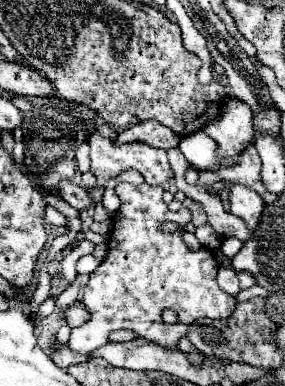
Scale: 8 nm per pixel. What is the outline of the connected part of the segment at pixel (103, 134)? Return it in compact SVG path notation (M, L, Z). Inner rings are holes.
M98 129L92 139L88 139L90 143L90 159L92 159L92 173L98 179L98 185L106 185L112 177L116 177L118 173L126 171L126 169L136 169L142 173L146 183L157 186L164 181L170 181L174 177L170 163L166 159L166 151L164 149L154 149L146 143L124 143L124 145L114 145L114 137L116 133L110 129Z

